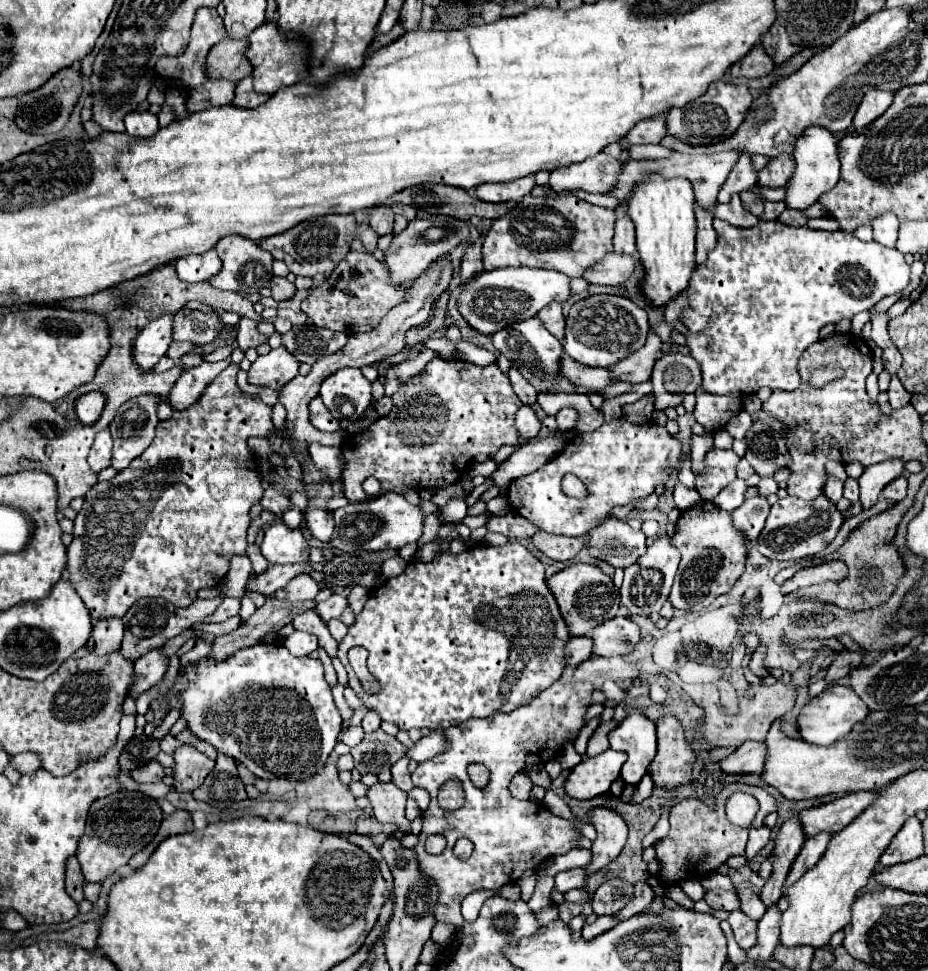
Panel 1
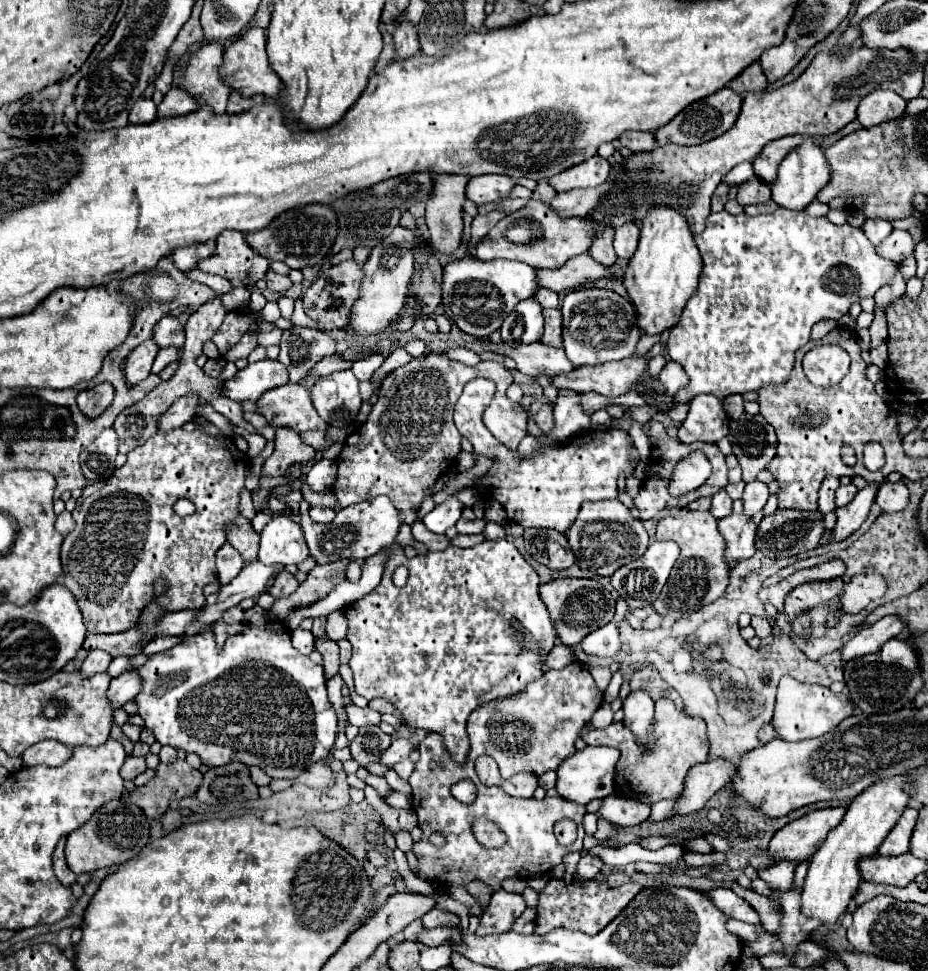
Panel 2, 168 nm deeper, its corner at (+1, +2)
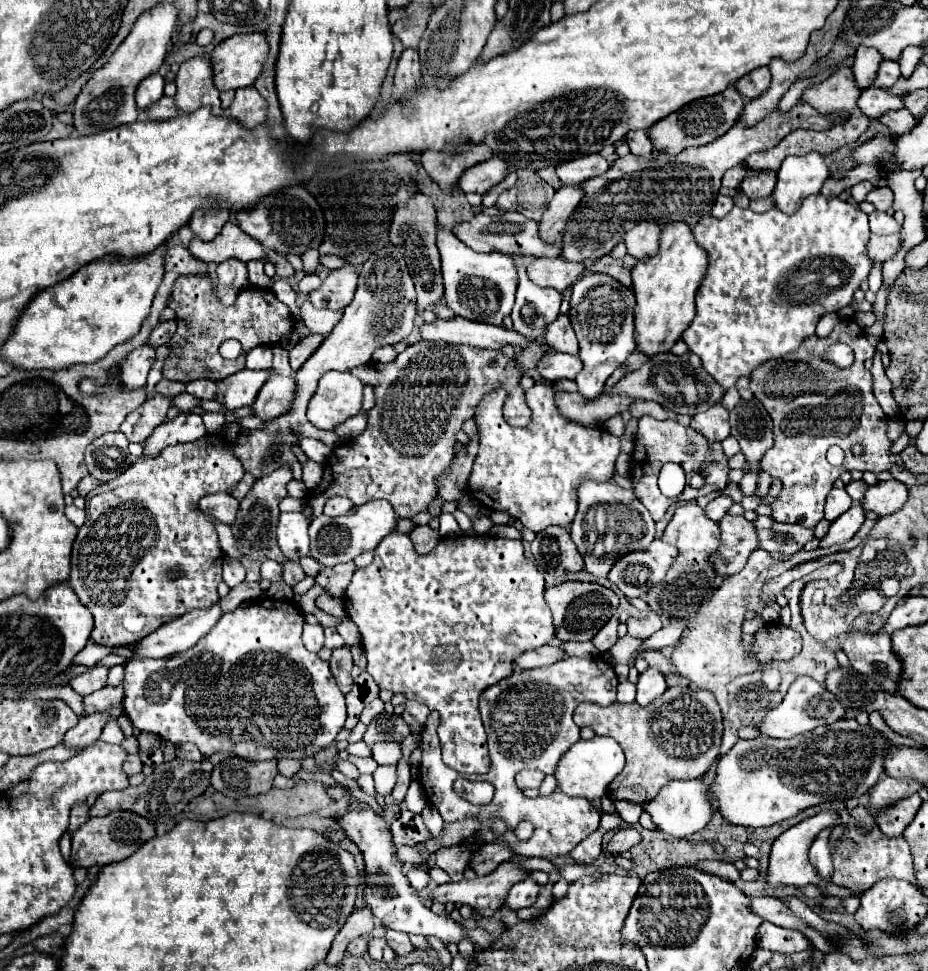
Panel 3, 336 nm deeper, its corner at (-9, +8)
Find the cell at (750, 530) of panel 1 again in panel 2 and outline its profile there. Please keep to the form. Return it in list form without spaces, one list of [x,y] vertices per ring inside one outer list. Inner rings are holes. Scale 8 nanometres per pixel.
[[[730,514],[718,520],[718,532],[726,542],[724,558],[728,564],[742,562],[756,552],[754,548],[756,524],[746,514]]]

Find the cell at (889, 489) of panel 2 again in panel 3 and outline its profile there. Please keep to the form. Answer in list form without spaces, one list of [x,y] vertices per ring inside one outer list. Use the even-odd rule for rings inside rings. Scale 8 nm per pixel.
[[[886,480],[886,482],[878,482],[876,486],[870,486],[862,506],[866,508],[866,512],[876,512],[878,516],[888,516],[898,512],[908,500],[908,486],[898,482],[898,480]]]

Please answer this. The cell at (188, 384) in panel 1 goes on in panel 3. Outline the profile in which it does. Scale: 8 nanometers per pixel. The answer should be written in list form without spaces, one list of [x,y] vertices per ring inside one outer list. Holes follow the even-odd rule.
[[[180,412],[176,418],[166,418],[160,428],[154,428],[152,436],[146,440],[144,452],[154,456],[162,448],[170,444],[182,444],[182,442],[194,442],[200,436],[204,436],[204,424],[202,416],[196,412]]]

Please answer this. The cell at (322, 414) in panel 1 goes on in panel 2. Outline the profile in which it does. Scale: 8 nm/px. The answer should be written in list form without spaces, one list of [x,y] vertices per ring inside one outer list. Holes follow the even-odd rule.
[[[284,384],[270,390],[258,398],[258,414],[266,418],[272,428],[292,428],[304,430],[324,430],[322,418],[310,402],[310,390],[304,384]]]

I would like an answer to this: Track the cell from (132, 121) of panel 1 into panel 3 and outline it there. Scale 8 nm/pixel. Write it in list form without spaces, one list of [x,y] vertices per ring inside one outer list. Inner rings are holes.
[[[154,74],[148,76],[144,80],[144,84],[138,86],[136,90],[136,104],[140,112],[146,112],[156,100],[160,100],[164,96],[164,78],[162,74]]]

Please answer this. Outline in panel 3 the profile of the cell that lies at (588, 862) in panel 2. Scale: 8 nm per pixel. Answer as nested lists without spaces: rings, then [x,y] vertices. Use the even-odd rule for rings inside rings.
[[[632,828],[620,830],[620,832],[616,832],[614,838],[604,846],[604,854],[606,854],[606,856],[618,856],[618,854],[630,850],[630,848],[632,848],[636,842],[640,842],[640,840],[642,840],[642,836],[640,836],[636,830],[632,830]]]

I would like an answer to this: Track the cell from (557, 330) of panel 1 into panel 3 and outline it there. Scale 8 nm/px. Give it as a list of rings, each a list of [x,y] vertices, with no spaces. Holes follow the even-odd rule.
[[[560,314],[546,330],[546,342],[554,352],[578,354],[578,340],[574,336],[568,314]]]

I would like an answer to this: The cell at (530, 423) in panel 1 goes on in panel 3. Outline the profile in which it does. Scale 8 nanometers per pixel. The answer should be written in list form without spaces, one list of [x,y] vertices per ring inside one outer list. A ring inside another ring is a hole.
[[[556,390],[554,400],[556,400],[556,408],[560,410],[560,414],[566,420],[572,420],[576,424],[584,424],[590,428],[602,426],[614,414],[626,414],[628,406],[632,402],[632,398],[608,396],[608,394],[602,394],[596,400],[588,402],[576,392],[568,394],[568,392],[560,392],[560,390]]]

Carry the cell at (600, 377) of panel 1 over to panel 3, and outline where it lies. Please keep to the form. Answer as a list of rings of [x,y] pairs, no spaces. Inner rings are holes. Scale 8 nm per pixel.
[[[454,316],[450,320],[436,320],[432,324],[420,326],[424,340],[442,340],[448,344],[466,344],[472,348],[486,348],[486,350],[500,350],[504,346],[514,348],[528,348],[532,346],[532,340],[520,336],[514,330],[506,330],[504,326],[464,320],[460,316]]]

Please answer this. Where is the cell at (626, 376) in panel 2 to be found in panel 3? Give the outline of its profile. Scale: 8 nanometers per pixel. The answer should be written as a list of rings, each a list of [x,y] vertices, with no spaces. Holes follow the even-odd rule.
[[[546,352],[538,364],[538,372],[544,380],[548,382],[556,382],[560,378],[568,378],[574,380],[578,372],[582,372],[582,362],[578,360],[578,356],[570,356],[570,354],[562,354],[562,352]]]

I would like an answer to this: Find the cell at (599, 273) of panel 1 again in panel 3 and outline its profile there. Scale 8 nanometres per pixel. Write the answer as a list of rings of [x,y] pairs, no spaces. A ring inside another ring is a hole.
[[[562,256],[556,260],[536,258],[528,264],[528,278],[538,286],[548,286],[564,292],[576,282],[576,278],[586,270],[582,262],[568,262]]]

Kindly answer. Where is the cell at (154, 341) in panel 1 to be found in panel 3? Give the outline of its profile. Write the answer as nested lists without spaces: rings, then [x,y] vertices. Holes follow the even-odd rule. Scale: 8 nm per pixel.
[[[150,344],[132,350],[132,354],[126,356],[120,368],[120,380],[124,382],[124,386],[130,390],[142,388],[146,384],[146,376],[154,364],[154,358],[156,358],[156,348],[152,348]]]

